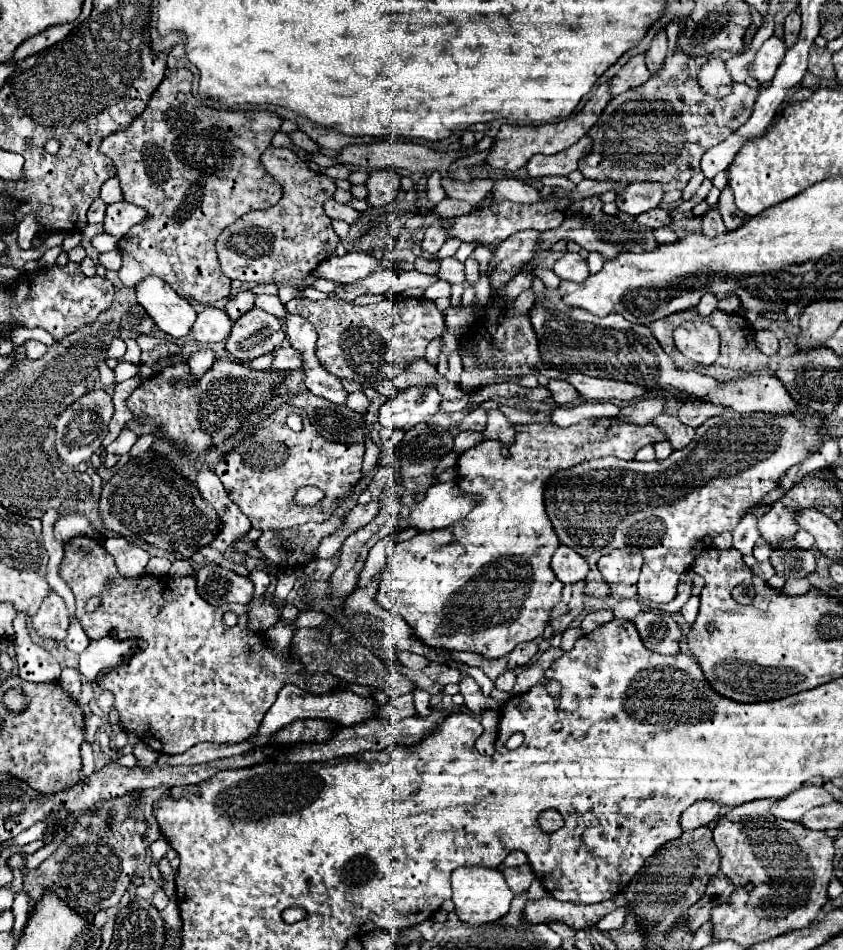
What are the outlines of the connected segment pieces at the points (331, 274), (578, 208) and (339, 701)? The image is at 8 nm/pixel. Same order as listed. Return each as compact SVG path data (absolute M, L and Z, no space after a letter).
M347 252L343 256L331 256L323 262L319 262L311 270L311 276L333 280L339 284L353 284L355 280L361 280L381 268L387 268L387 262L381 262L371 254Z
M597 196L581 200L581 202L573 202L567 210L565 222L559 228L543 232L539 236L539 244L535 246L535 256L549 250L555 242L559 242L563 238L577 242L581 248L585 248L589 252L599 252L605 260L611 260L621 252L649 252L649 250L655 250L659 246L659 242L655 240L651 228L641 228L635 222L631 222L631 226L627 226L623 220L603 214L601 206L603 206L603 202Z
M285 684L283 690L279 692L275 704L271 706L271 710L265 714L265 722L261 724L261 742L255 742L253 746L265 746L265 738L269 738L269 734L281 730L281 726L293 722L295 718L335 718L337 724L351 726L351 724L357 724L357 722L363 722L363 720L375 716L377 712L379 712L379 708L375 706L373 698L361 698L361 696L353 694L351 690L335 692L335 696L333 694L313 696L313 694L297 688L295 684Z

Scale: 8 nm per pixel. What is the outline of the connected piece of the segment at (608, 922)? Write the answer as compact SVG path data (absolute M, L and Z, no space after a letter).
M615 910L613 914L607 914L607 916L597 924L597 928L611 932L611 930L623 928L623 924L625 924L625 910Z

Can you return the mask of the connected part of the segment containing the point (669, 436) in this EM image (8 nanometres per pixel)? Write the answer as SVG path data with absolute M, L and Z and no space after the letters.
M659 414L655 418L657 428L665 434L665 440L673 446L673 450L679 450L679 448L685 448L685 444L689 444L695 436L695 430L693 428L687 428L683 426L675 416L669 416L669 414Z

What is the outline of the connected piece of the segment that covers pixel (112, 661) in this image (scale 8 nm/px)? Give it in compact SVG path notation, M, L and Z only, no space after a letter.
M111 638L89 642L87 650L79 654L79 672L85 676L79 694L79 704L89 704L93 700L91 684L101 674L101 670L111 670L115 666L121 666L121 662L129 660L131 652L133 652L131 642L119 642Z

